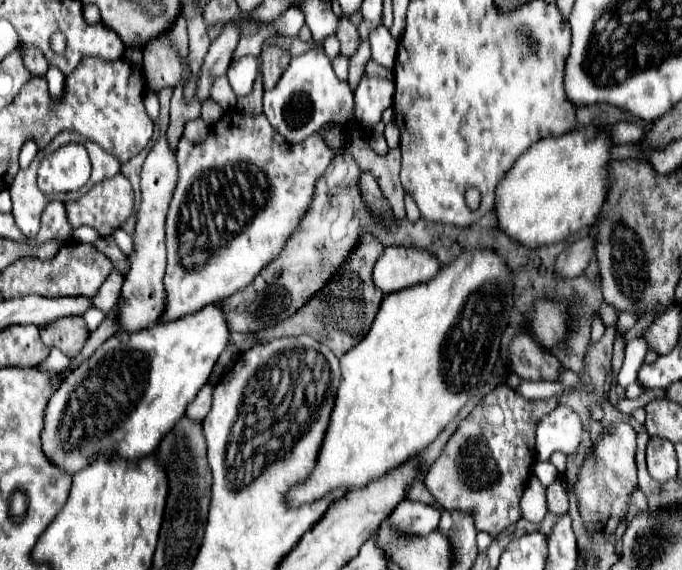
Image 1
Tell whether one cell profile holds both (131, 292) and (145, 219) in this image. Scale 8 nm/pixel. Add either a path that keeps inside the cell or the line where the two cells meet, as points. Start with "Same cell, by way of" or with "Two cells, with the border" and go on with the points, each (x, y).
Same cell, by way of (131, 286)

